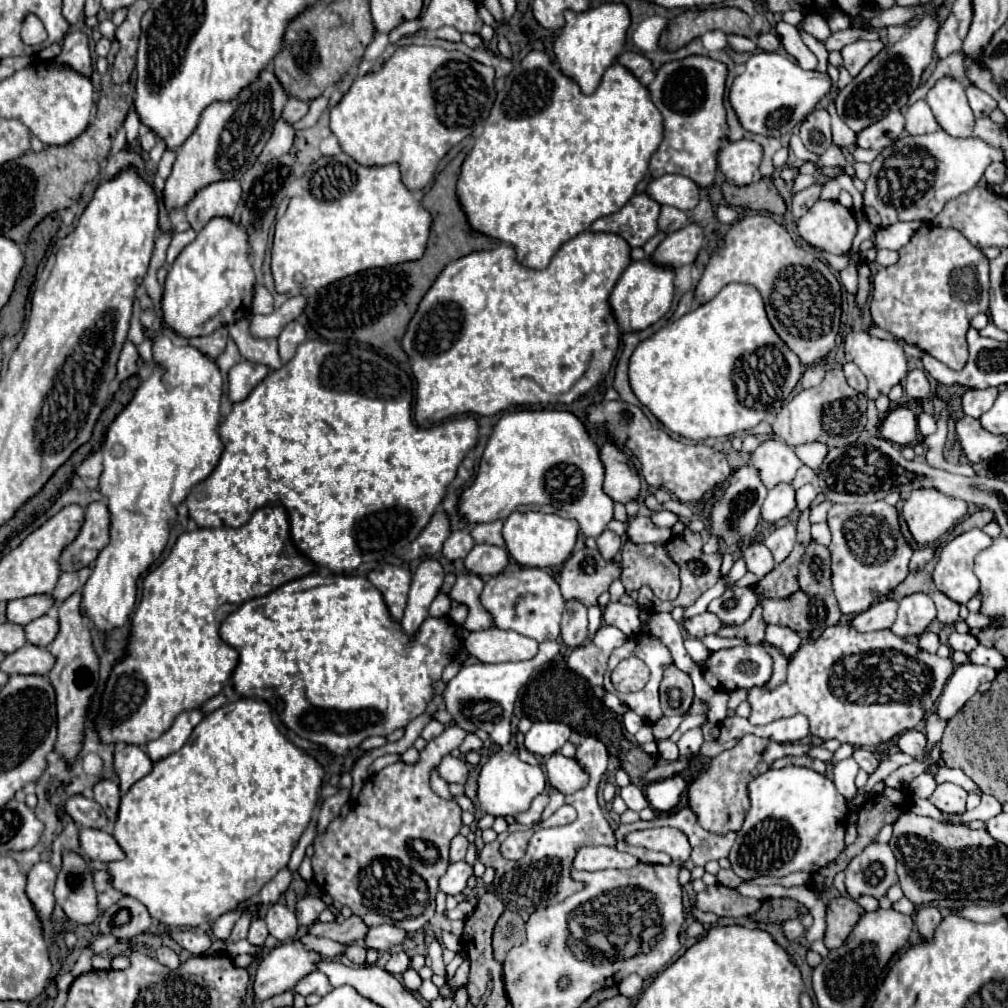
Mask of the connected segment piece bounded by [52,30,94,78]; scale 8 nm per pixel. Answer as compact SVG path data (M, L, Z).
M82 30L68 32L64 42L62 42L62 52L52 58L54 64L72 68L74 72L90 78L94 68L92 68L92 56L90 56L90 46L88 46L88 36Z

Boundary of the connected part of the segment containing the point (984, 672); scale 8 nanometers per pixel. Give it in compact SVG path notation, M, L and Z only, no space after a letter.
M972 662L958 666L944 686L936 712L944 720L950 720L978 692L978 686L982 682L992 682L996 678L996 674L998 672L994 668L976 666Z

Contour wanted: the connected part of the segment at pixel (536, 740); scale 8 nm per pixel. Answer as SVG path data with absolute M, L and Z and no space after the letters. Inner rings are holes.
M534 722L526 732L524 746L536 756L550 756L558 752L570 738L570 728L562 722Z

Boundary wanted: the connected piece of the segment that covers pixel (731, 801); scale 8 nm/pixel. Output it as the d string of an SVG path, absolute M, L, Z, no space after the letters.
M748 734L734 748L724 750L722 754L712 758L710 766L690 784L688 806L694 810L704 830L712 834L726 834L730 830L738 832L750 810L748 782L764 774L774 760L784 758L788 754L808 754L808 750L810 750L810 744L778 744L774 740Z

